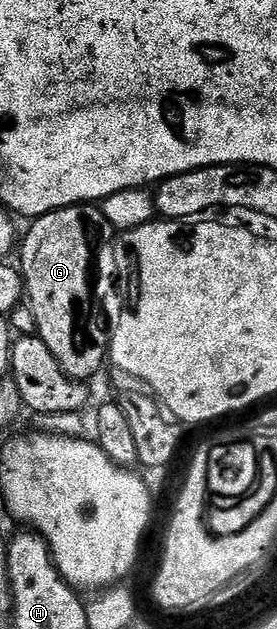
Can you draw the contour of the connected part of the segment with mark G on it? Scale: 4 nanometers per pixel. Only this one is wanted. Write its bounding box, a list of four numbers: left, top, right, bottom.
[20,204,116,380]

